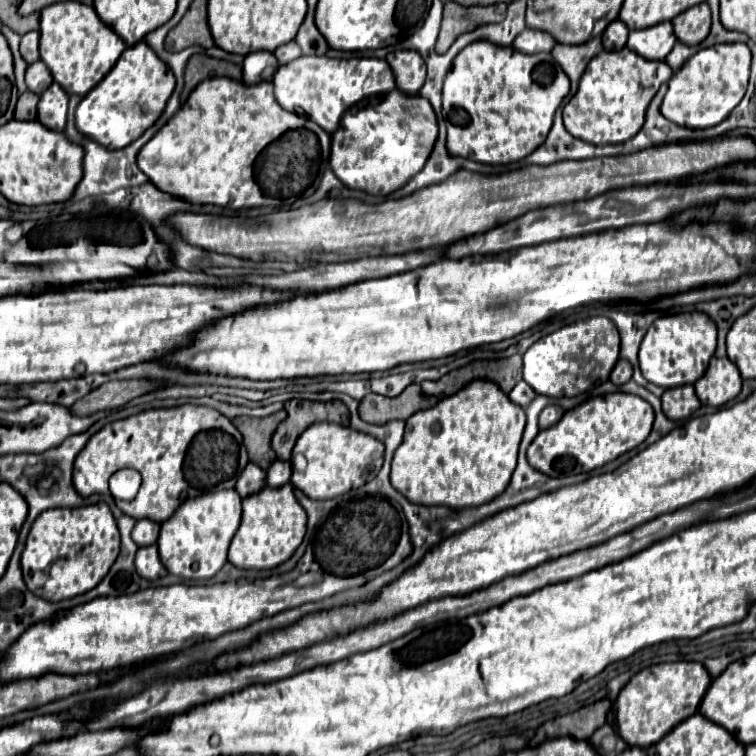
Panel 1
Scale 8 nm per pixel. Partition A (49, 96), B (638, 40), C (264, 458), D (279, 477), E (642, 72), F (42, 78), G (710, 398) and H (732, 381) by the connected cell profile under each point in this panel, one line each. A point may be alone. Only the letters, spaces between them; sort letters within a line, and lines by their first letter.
A
B
C
D
E
F
G H

